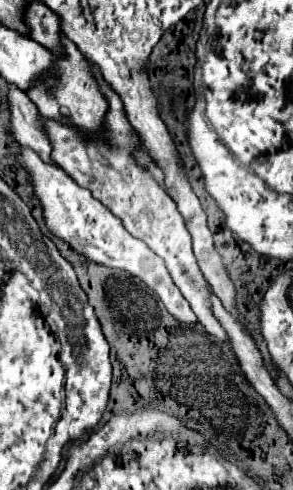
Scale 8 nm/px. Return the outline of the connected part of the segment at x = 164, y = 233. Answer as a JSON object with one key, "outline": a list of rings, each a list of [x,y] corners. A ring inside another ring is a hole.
{"outline":[[[91,64],[91,66],[93,66],[93,72],[99,80],[99,86],[101,86],[105,98],[109,100],[109,112],[105,118],[105,142],[99,144],[99,140],[85,140],[83,132],[77,130],[77,126],[73,126],[73,124],[61,124],[55,120],[41,118],[43,124],[47,126],[47,132],[49,132],[49,138],[53,144],[53,160],[57,164],[61,164],[61,168],[69,176],[73,176],[73,180],[77,184],[91,190],[93,198],[97,198],[107,208],[111,208],[111,212],[123,222],[123,226],[127,228],[127,232],[131,236],[143,240],[155,254],[159,254],[165,260],[175,286],[181,290],[185,300],[191,304],[191,310],[197,314],[205,332],[215,336],[217,340],[229,344],[229,336],[225,336],[223,326],[211,312],[211,290],[195,262],[195,256],[191,250],[191,236],[185,228],[185,222],[183,222],[175,202],[159,186],[159,182],[151,176],[151,172],[135,160],[135,152],[139,150],[139,144],[137,144],[131,124],[125,118],[123,104],[119,98],[113,96],[111,88],[103,82],[99,68],[95,64]]]}

